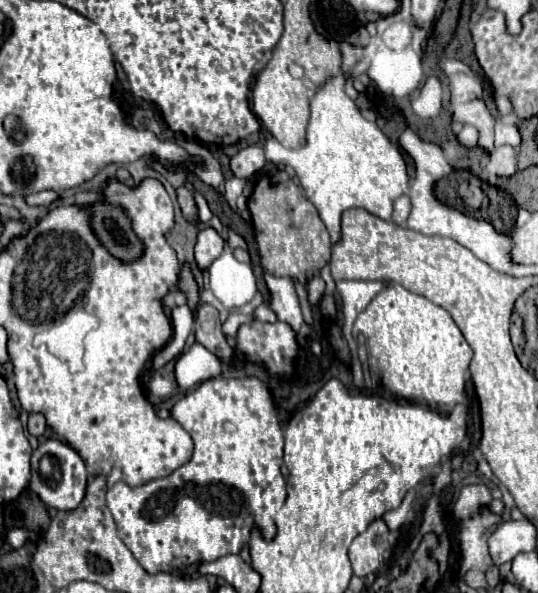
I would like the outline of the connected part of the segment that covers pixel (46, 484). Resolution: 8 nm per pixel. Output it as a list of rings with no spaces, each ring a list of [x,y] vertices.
[[[46,440],[32,452],[32,478],[30,488],[38,498],[56,510],[74,510],[86,492],[86,468],[82,458],[60,440]]]

